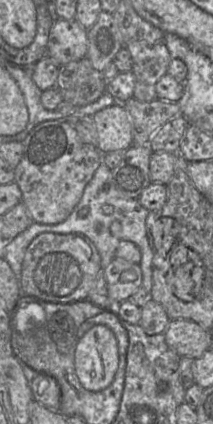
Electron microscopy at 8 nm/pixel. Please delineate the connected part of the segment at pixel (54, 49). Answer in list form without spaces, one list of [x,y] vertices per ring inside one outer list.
[[[74,19],[54,21],[47,43],[48,57],[61,66],[86,57],[87,51],[87,29]]]

